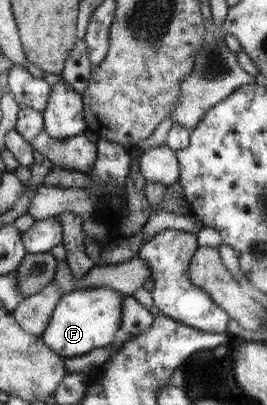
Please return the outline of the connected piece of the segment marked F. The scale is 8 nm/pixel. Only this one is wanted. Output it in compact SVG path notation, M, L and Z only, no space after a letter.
M88 287L63 294L57 302L41 341L57 355L71 358L86 355L115 341L121 328L122 294L103 287Z

